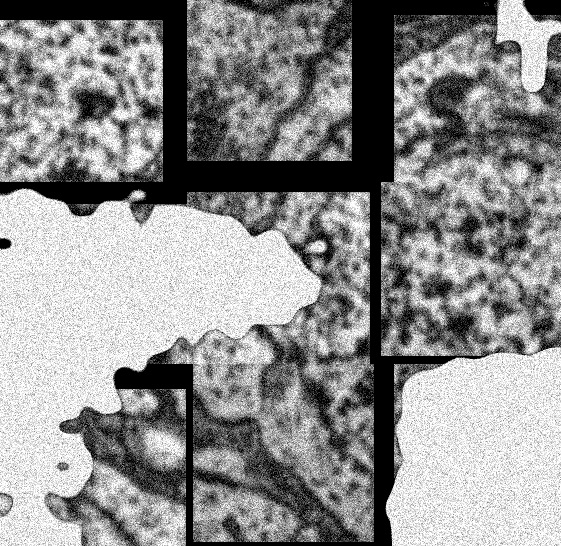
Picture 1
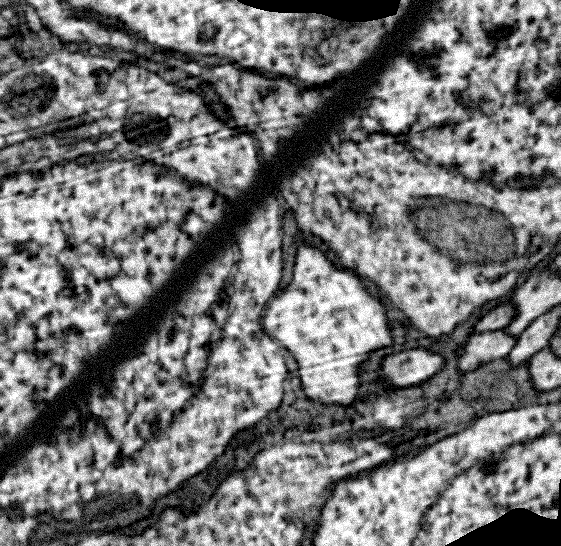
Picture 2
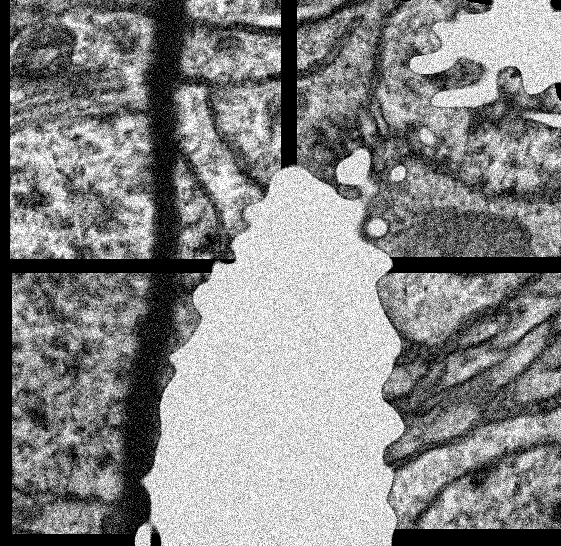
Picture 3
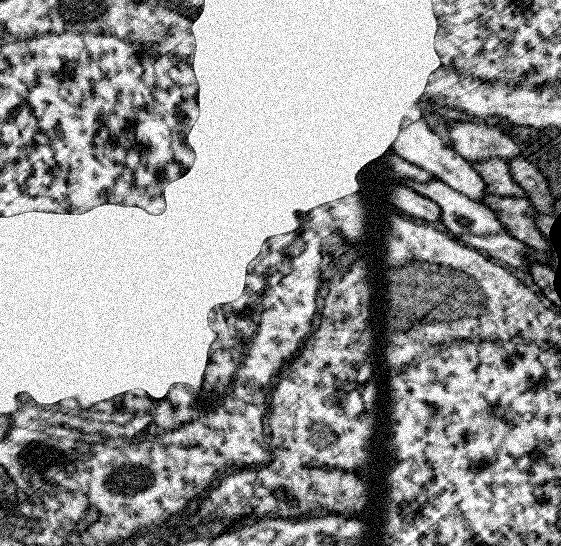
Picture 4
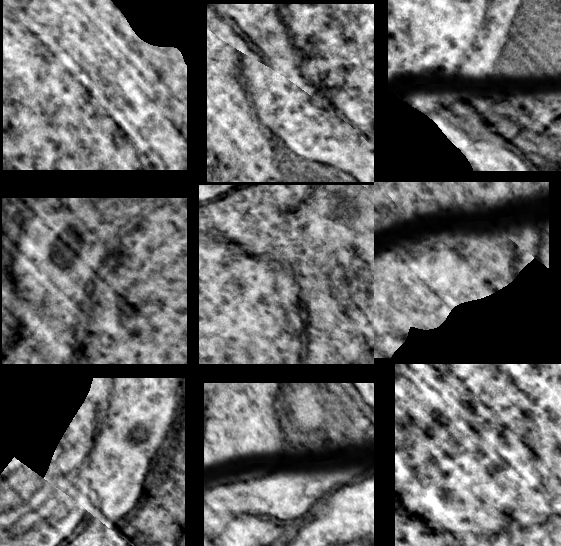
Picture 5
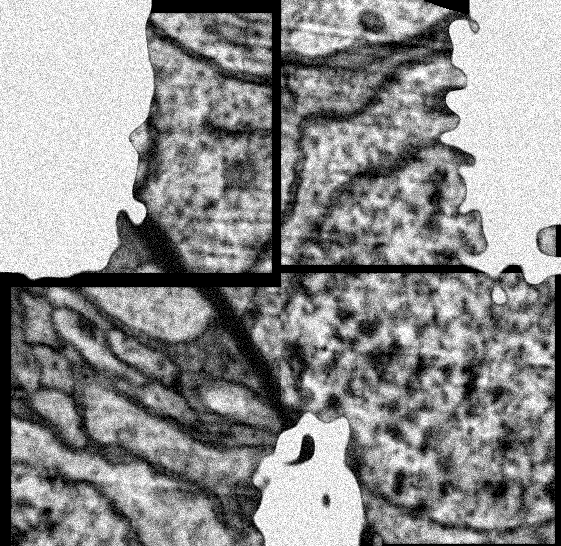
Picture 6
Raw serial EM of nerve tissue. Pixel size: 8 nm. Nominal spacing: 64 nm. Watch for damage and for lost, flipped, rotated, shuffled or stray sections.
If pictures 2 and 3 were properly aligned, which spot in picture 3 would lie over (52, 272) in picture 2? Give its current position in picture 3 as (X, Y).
(54, 222)

